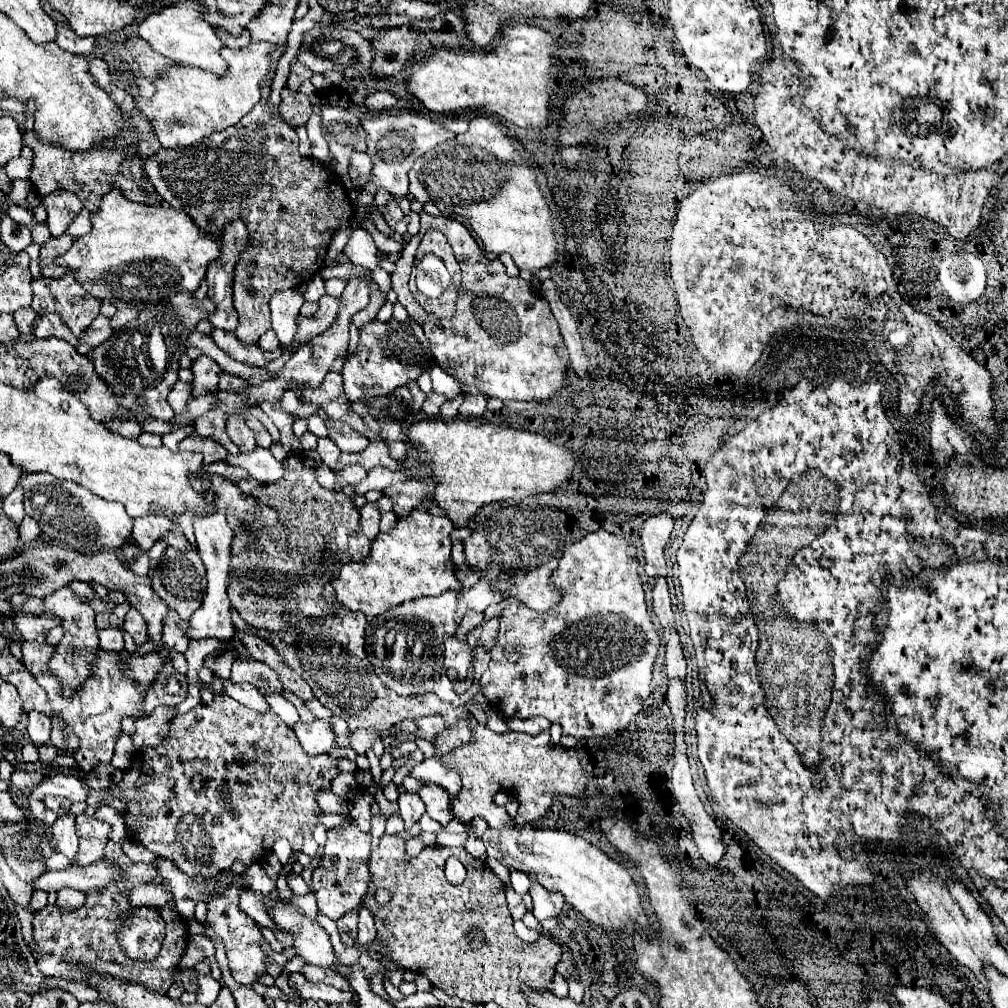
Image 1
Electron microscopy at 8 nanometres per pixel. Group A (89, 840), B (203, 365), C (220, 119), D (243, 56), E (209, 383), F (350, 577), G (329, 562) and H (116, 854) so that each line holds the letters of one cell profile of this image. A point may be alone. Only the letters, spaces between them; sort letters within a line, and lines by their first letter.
A
B E
C D
F
G
H

